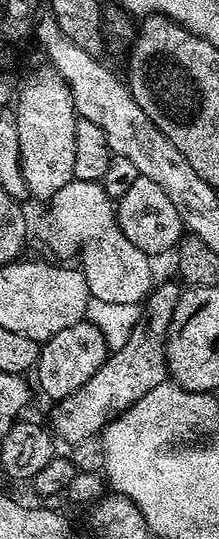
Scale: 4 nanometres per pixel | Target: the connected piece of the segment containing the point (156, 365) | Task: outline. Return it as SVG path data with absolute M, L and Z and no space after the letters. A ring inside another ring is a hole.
M174 281L155 284L141 306L142 314L140 319L136 319L136 327L132 327L128 343L113 350L100 371L96 371L96 375L92 375L92 379L88 379L80 391L49 406L48 425L59 442L67 441L67 446L73 447L89 437L99 436L114 418L144 399L148 391L163 388L167 384L166 336L172 323L172 311L183 290L183 286Z

